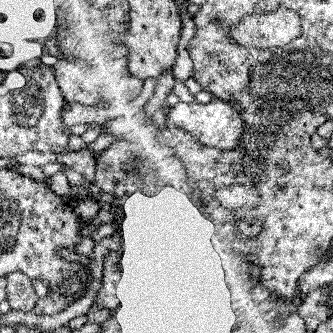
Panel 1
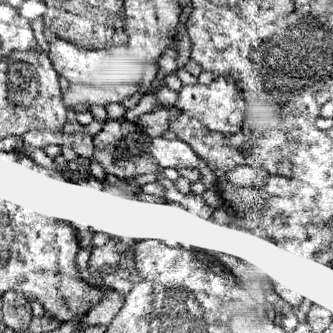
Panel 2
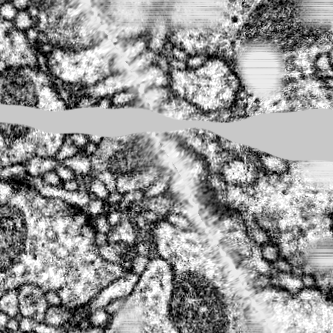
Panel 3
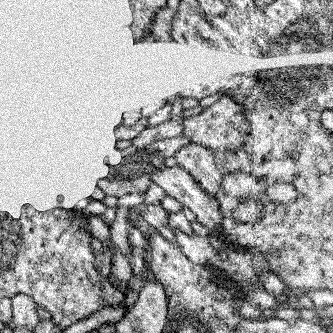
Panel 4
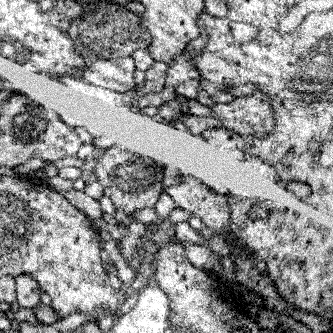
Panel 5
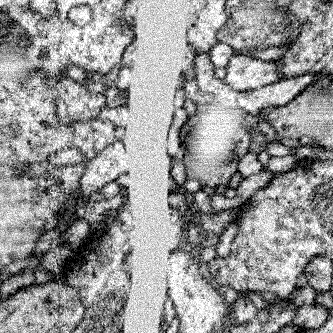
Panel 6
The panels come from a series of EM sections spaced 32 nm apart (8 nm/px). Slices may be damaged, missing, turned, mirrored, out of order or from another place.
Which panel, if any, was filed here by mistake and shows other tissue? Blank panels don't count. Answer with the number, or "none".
none

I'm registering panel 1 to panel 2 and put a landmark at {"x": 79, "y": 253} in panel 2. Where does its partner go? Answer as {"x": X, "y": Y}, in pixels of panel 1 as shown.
{"x": 86, "y": 239}

